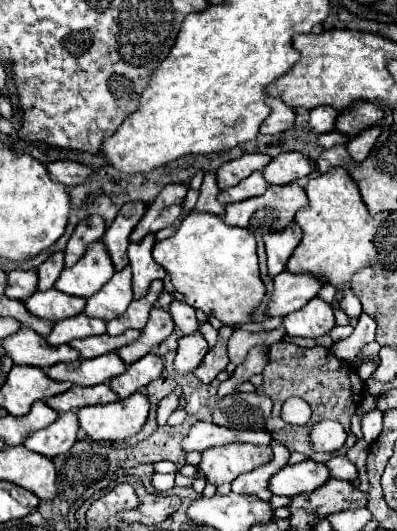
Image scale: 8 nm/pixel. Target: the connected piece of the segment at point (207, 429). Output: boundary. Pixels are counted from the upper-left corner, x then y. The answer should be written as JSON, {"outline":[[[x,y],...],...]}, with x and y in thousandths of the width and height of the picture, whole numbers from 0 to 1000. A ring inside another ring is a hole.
{"outline":[[[496,795],[496,798],[486,798],[471,825],[461,829],[461,847],[466,851],[481,851],[481,847],[516,851],[521,844],[562,840],[562,836],[582,836],[582,832],[627,832],[627,836],[647,836],[647,840],[678,840],[683,829],[688,825],[678,821],[678,814],[577,810],[577,806],[557,806],[537,795]]]}

